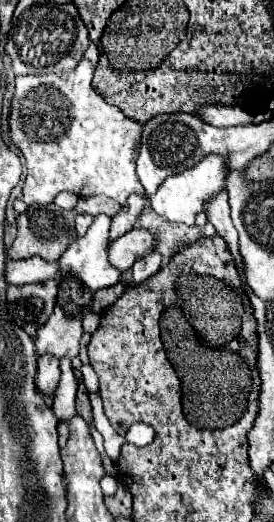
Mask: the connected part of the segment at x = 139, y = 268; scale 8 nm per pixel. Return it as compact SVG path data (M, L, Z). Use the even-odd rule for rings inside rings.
M156 251L140 257L140 259L132 265L132 279L134 279L134 283L142 283L144 279L152 277L152 275L160 269L160 265L162 265L162 257L160 257L160 253L156 253Z

